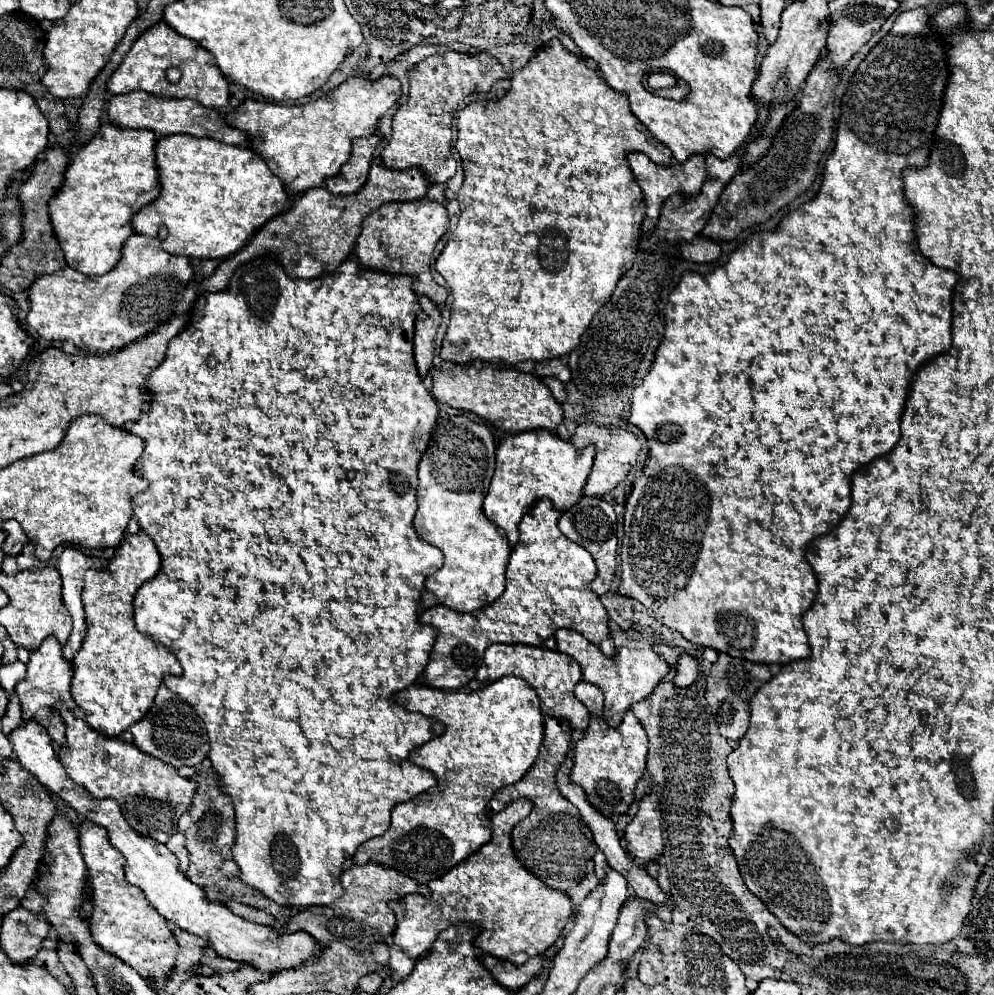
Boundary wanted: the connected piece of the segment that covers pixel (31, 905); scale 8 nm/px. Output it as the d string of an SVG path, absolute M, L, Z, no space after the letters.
M30 888L28 892L26 892L26 896L24 896L24 900L22 900L22 906L26 908L26 910L30 910L32 914L42 914L42 904L44 904L44 896L40 896L34 888Z

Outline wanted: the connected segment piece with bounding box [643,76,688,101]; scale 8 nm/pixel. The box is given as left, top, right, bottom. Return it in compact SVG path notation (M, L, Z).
M644 76L643 79L644 79L643 83L644 83L646 89L652 91L652 93L654 93L654 94L657 94L657 95L662 96L662 97L667 98L667 99L673 99L673 100L676 100L676 101L681 101L686 97L686 95L688 93L687 84L683 80L681 80L681 79L677 78L677 77L676 77L676 79L677 79L676 86L673 86L672 88L662 89L662 90L652 90L652 89L650 89L647 86L647 82L646 82L647 78L646 78L646 76Z

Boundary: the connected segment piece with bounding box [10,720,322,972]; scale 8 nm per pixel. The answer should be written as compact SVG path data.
M24 722L20 728L12 730L10 742L14 748L16 760L20 760L20 766L24 770L30 770L50 792L54 792L58 798L62 798L66 804L70 804L82 818L90 820L96 826L106 828L110 844L122 852L126 858L124 862L124 874L126 880L134 886L138 886L150 900L150 904L170 922L180 926L182 930L200 936L208 940L214 948L214 952L222 958L230 958L236 962L250 964L258 970L266 972L280 972L288 968L296 968L300 962L306 962L308 958L314 958L320 954L320 946L316 940L304 932L294 932L294 934L282 934L274 932L270 926L254 924L248 922L236 914L232 914L230 908L224 904L214 904L208 902L204 896L204 890L200 886L194 886L180 870L178 870L178 858L160 842L138 834L136 830L130 828L130 824L124 820L122 812L118 810L118 804L112 798L102 798L96 800L92 798L82 786L72 782L56 758L56 752L52 748L52 738L48 736L46 728L40 726L38 722Z

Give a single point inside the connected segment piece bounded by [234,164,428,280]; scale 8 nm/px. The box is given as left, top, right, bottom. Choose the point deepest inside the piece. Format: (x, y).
(334, 221)

